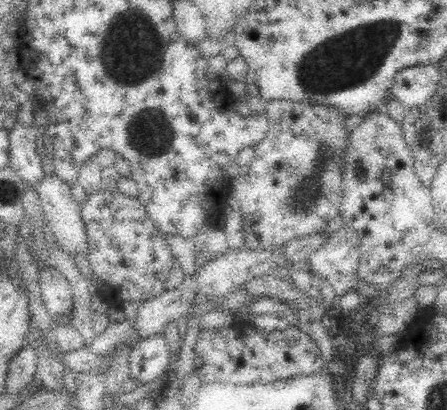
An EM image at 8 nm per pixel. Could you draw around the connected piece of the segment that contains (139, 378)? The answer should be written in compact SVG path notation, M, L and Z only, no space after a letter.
M180 328L169 334L151 335L137 341L128 355L132 386L159 383L171 367L171 353L184 347Z

